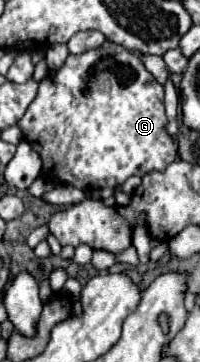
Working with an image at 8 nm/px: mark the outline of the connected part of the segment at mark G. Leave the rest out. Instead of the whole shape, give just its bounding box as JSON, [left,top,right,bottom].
[17,40,177,190]

